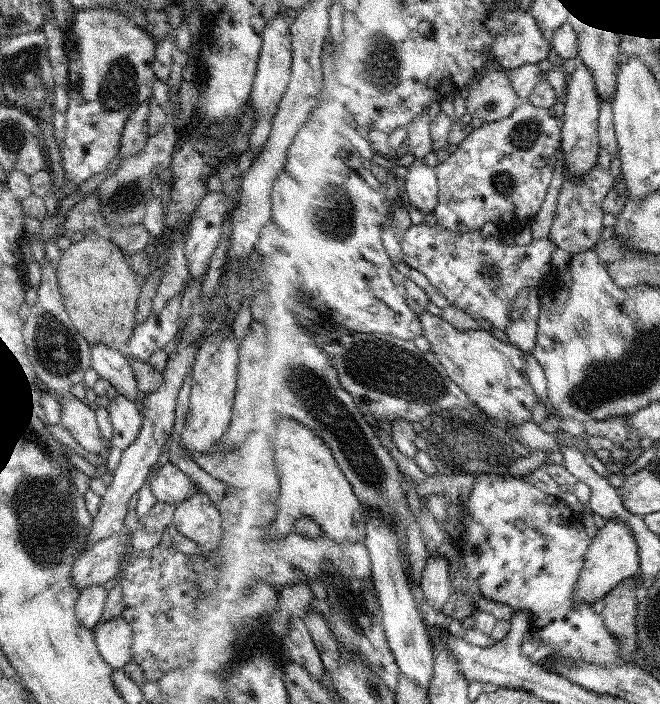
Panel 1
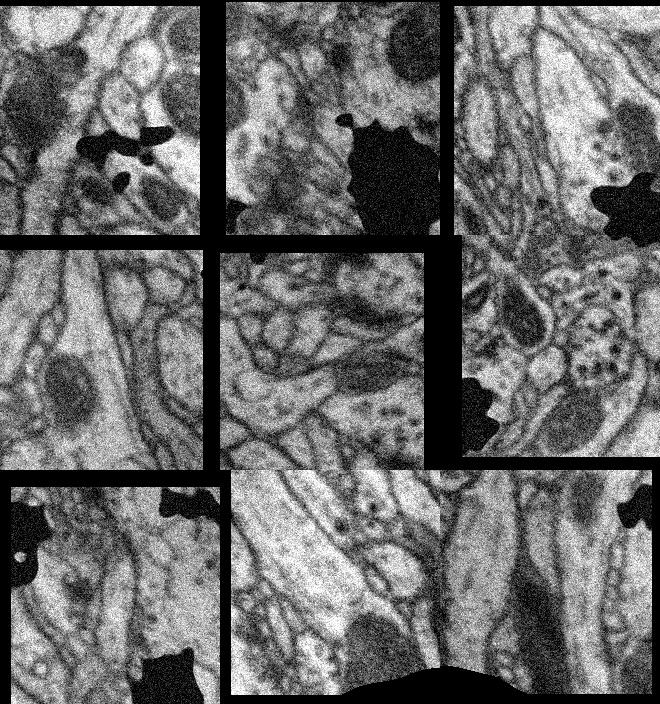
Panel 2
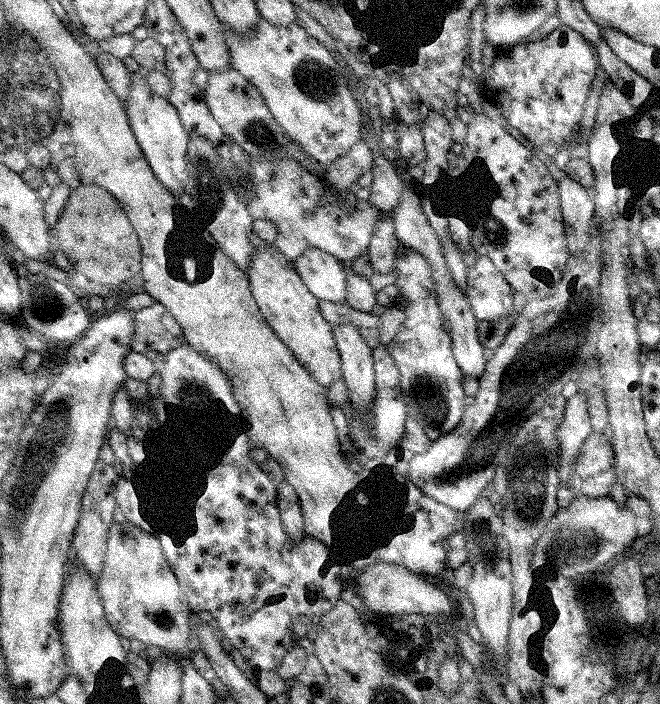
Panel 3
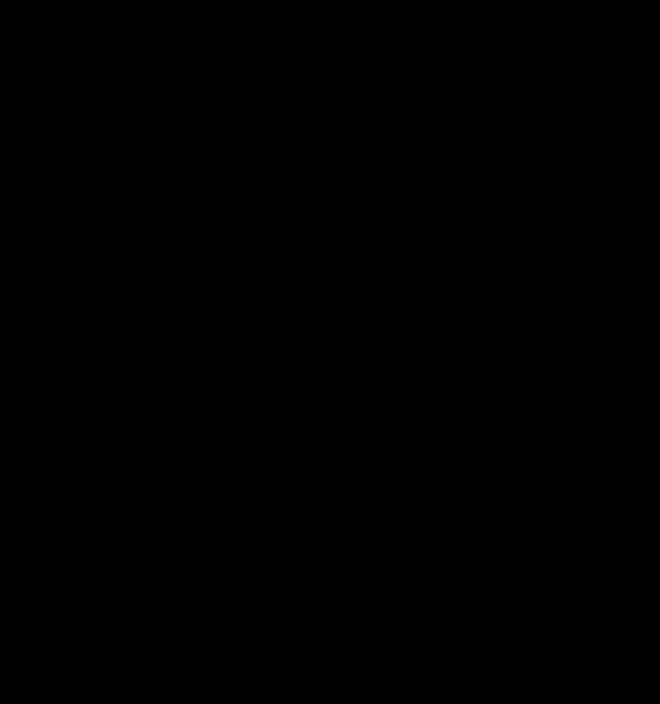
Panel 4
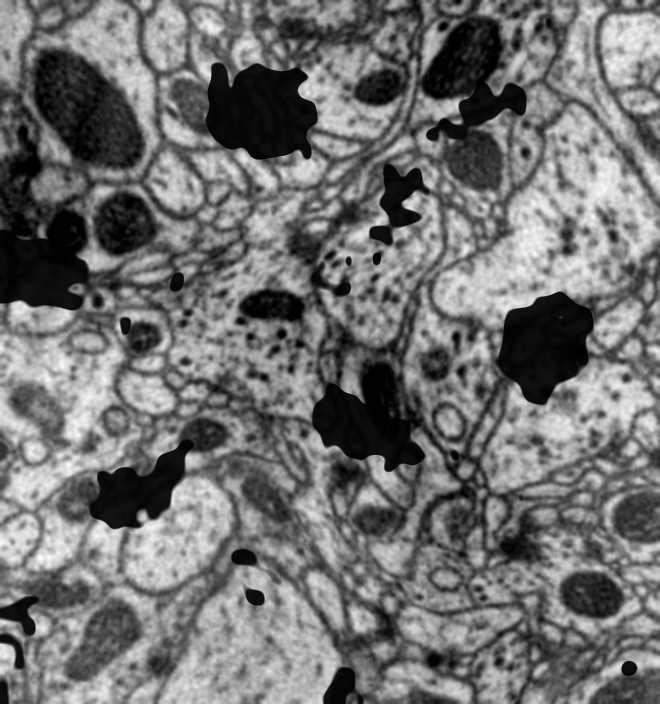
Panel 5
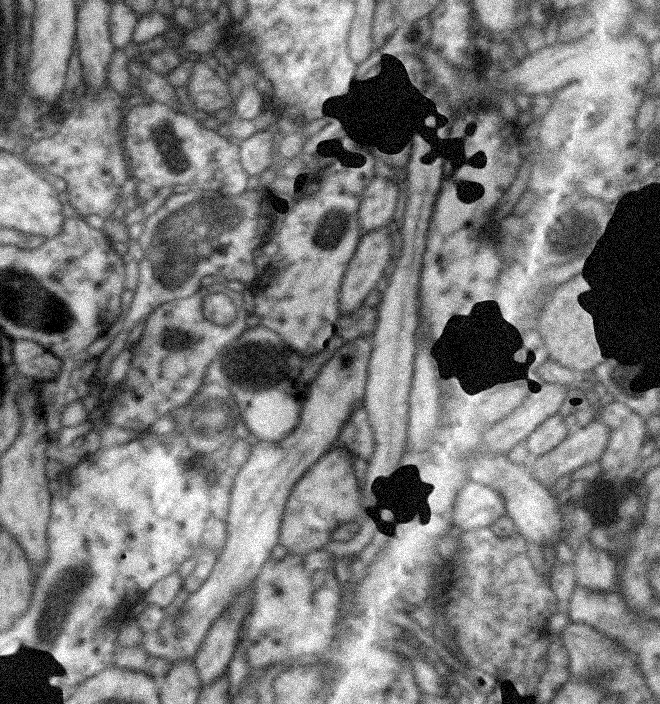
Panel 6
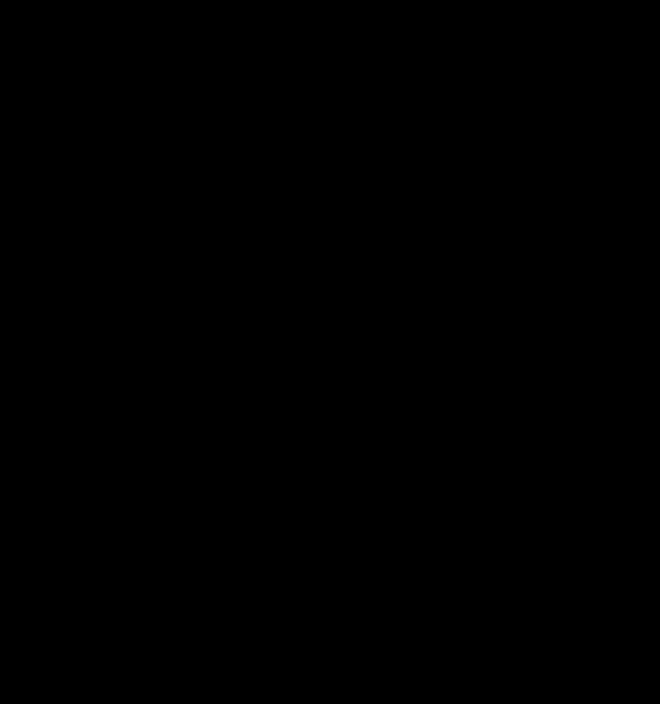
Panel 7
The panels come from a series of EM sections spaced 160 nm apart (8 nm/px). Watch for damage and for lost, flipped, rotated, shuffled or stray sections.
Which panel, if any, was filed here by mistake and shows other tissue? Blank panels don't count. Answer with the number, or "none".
5

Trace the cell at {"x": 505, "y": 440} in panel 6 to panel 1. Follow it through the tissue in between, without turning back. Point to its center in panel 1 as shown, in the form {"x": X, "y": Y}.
{"x": 114, "y": 367}

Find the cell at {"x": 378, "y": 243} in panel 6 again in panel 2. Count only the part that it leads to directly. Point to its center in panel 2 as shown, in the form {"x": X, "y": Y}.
{"x": 118, "y": 101}

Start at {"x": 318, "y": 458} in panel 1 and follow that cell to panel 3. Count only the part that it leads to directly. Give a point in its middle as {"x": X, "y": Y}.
{"x": 293, "y": 313}

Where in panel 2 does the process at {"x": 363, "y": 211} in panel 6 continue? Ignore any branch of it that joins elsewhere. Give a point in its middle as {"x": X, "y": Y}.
{"x": 141, "y": 63}

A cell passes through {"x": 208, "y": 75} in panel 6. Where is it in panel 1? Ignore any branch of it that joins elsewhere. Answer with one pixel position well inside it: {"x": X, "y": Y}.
{"x": 492, "y": 99}

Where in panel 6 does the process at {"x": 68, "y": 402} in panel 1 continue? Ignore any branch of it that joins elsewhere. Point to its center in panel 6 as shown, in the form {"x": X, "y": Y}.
{"x": 585, "y": 445}

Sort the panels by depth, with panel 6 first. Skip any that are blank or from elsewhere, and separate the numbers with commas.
6, 1, 2, 3

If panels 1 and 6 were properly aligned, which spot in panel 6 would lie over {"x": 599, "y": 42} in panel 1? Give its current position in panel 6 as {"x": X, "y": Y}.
{"x": 86, "y": 17}

